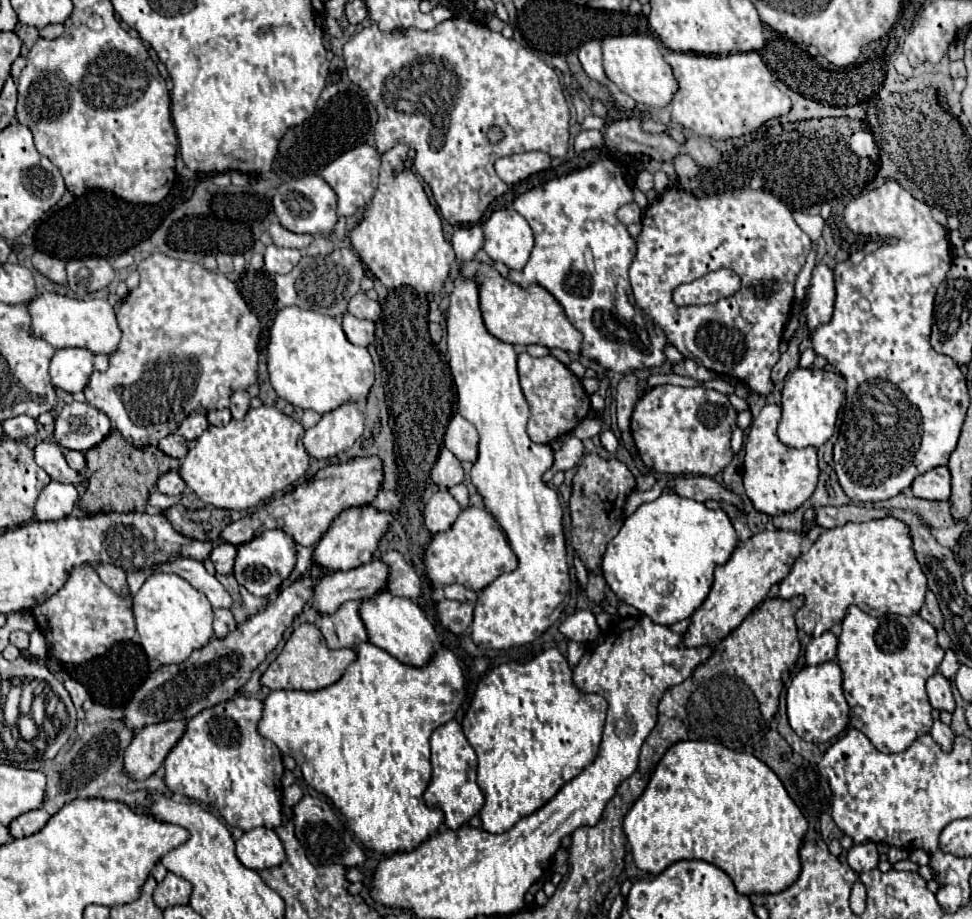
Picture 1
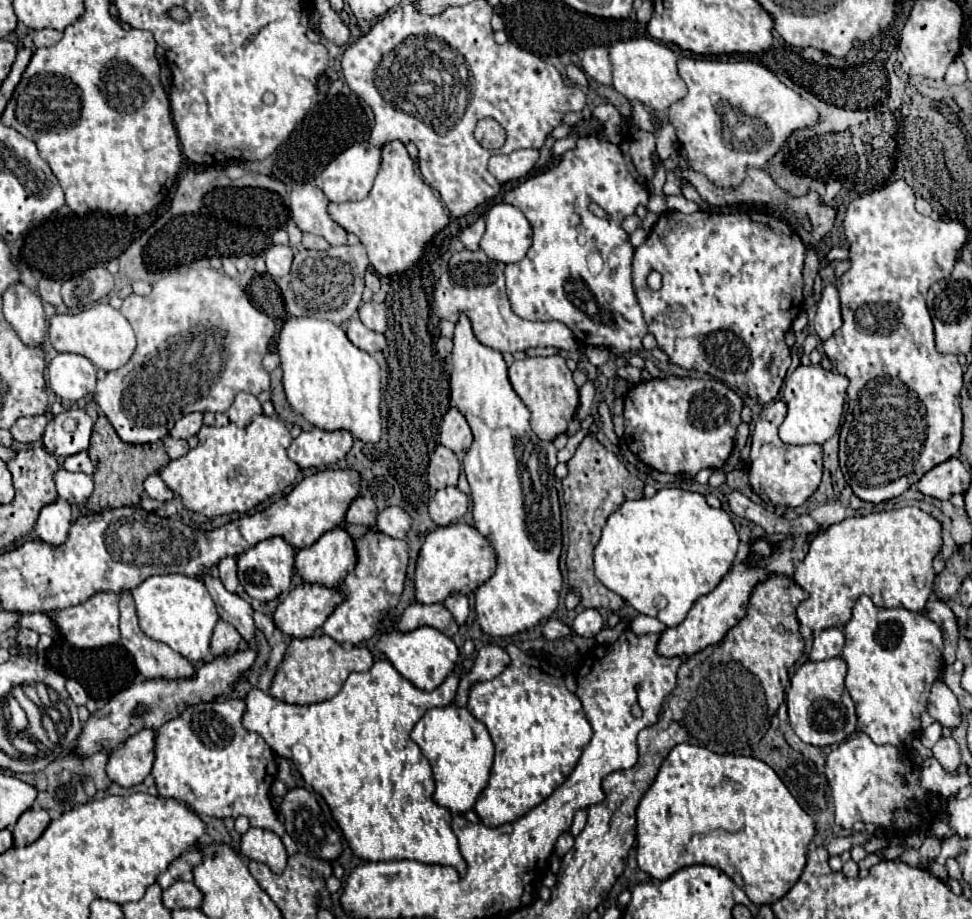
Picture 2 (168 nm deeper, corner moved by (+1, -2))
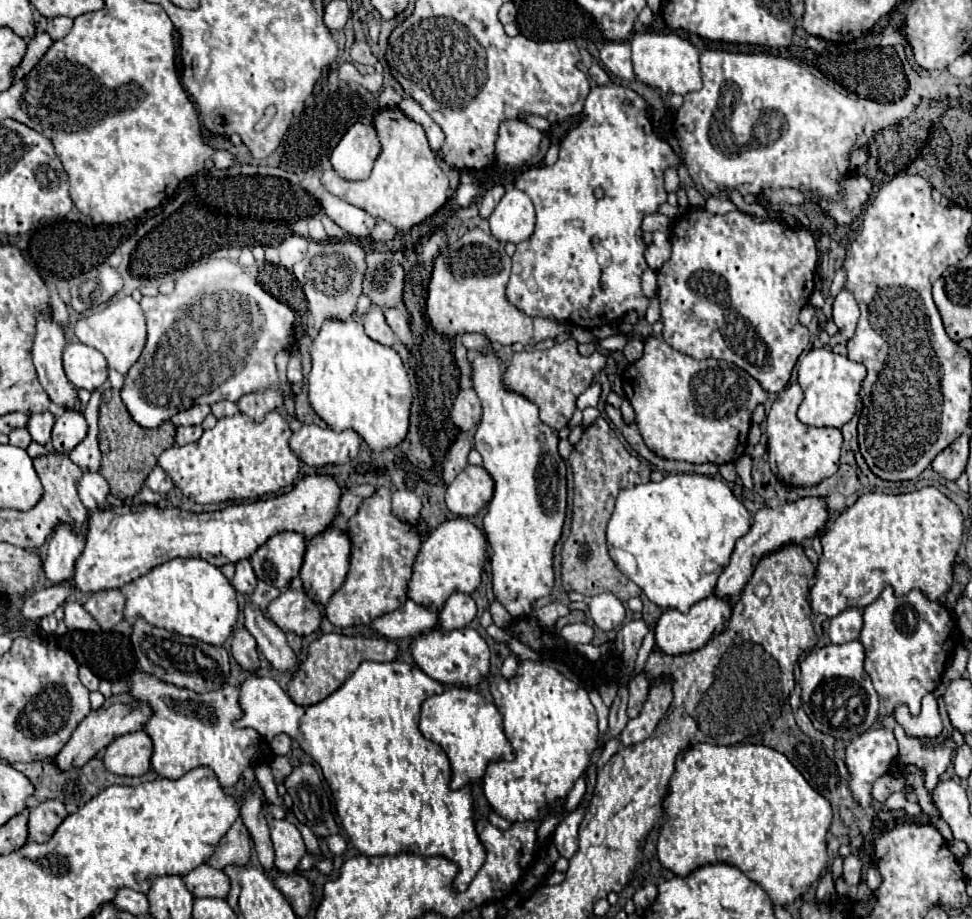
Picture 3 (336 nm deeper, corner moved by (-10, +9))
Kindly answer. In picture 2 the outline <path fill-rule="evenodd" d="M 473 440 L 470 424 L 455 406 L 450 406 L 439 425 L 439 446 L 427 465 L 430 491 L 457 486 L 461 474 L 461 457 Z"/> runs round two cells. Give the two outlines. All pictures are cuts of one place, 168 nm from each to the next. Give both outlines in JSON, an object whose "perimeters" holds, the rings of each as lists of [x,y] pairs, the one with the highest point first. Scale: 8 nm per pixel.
{"perimeters":[[[[450,406],[439,425],[439,442],[462,457],[473,440],[470,424],[455,406]]],[[[440,443],[427,465],[427,484],[430,491],[457,486],[461,470],[461,457]]]]}

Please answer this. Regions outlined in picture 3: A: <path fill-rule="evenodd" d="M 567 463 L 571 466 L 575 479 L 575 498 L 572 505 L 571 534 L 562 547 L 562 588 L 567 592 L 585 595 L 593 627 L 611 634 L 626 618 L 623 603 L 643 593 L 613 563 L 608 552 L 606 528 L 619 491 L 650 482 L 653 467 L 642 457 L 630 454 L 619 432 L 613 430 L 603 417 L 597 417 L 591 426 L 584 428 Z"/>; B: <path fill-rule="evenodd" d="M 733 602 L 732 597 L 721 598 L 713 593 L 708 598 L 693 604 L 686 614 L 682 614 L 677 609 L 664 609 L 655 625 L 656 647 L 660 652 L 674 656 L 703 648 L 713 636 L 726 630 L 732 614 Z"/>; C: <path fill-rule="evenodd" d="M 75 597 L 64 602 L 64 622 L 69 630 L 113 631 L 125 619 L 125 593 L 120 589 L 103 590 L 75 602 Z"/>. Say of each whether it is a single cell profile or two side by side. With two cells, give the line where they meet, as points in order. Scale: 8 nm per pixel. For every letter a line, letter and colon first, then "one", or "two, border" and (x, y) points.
A: two, border (588, 598), (603, 591), (608, 591), (622, 603)
B: one
C: two, border (81, 600), (82, 607), (94, 619), (100, 630)

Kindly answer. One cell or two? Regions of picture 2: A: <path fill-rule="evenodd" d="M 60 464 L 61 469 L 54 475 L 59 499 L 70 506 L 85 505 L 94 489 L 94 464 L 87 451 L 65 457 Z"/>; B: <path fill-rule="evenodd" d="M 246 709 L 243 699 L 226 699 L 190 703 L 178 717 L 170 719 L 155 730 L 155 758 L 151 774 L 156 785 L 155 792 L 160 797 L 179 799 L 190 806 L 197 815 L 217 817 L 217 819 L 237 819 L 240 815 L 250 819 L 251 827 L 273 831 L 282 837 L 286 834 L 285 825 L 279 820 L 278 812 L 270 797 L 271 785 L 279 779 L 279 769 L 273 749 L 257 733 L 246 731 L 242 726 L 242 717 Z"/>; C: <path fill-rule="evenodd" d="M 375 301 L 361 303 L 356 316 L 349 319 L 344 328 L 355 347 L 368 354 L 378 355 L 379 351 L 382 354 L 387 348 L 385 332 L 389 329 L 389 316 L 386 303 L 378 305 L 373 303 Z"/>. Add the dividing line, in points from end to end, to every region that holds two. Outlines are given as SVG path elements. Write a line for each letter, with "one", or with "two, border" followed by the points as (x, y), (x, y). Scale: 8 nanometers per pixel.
A: two, border (61, 468), (63, 467), (68, 471), (81, 471), (92, 474)
B: one
C: two, border (356, 316), (368, 328), (384, 334)

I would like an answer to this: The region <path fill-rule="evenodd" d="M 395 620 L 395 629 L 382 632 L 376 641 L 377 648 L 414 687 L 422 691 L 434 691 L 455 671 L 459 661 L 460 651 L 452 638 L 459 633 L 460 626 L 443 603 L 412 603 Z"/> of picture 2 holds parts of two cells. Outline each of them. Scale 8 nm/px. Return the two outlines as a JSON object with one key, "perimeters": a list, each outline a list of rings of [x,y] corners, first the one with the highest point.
{"perimeters":[[[[412,603],[395,620],[395,629],[399,633],[409,633],[417,628],[430,627],[453,638],[461,629],[443,603],[433,603],[431,605]]],[[[426,627],[414,629],[414,631],[410,631],[409,633],[399,633],[396,629],[384,631],[376,641],[376,646],[381,653],[386,655],[387,661],[390,661],[390,664],[392,664],[396,671],[410,681],[414,687],[422,691],[434,691],[455,671],[460,651],[454,643],[453,639],[444,635],[444,633],[439,633],[434,628]]]]}

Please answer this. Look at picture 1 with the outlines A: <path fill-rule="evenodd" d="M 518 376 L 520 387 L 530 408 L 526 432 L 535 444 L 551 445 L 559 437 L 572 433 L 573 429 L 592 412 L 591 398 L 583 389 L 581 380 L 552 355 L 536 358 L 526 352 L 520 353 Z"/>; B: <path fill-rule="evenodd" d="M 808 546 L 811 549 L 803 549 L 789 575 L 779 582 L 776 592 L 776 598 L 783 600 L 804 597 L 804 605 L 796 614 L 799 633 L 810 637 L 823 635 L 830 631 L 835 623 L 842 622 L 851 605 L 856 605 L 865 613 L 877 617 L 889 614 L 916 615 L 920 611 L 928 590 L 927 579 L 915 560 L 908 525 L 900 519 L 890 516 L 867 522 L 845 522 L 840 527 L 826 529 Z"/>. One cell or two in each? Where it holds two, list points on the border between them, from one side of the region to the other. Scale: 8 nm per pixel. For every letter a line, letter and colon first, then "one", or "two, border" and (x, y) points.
A: one
B: one

